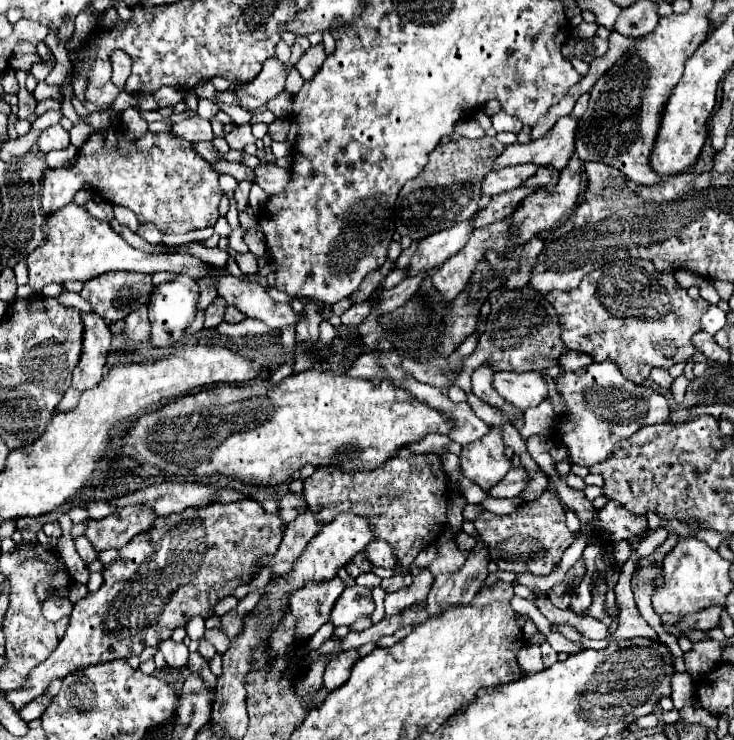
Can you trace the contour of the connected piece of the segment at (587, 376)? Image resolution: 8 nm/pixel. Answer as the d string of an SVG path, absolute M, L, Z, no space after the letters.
M594 362L576 372L564 372L556 380L556 390L560 392L562 402L564 402L564 414L560 416L560 420L556 424L556 434L558 434L558 440L568 448L570 460L578 466L590 468L592 464L602 462L606 458L606 454L612 454L612 448L618 446L620 440L630 438L642 426L660 424L670 418L670 408L668 408L666 396L658 394L650 386L638 386L638 384L626 380L620 374L618 366L614 366L614 362Z

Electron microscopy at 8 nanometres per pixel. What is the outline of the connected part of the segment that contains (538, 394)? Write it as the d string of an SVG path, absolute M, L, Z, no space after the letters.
M494 372L492 386L502 398L506 398L506 402L518 406L520 410L538 406L546 398L542 372Z

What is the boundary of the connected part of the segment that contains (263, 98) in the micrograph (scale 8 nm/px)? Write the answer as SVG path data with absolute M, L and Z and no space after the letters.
M270 58L264 62L258 78L254 82L246 82L246 86L230 86L230 90L236 94L238 104L248 110L260 110L270 98L274 98L278 92L284 90L286 82L286 68L276 58Z

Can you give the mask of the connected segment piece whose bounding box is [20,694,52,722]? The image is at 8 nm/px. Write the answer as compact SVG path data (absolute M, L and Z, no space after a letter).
M42 694L42 698L34 698L32 702L28 702L28 704L20 710L20 716L24 718L24 722L32 722L32 720L40 718L42 712L48 708L50 700L52 700L52 698L50 698L48 694Z

